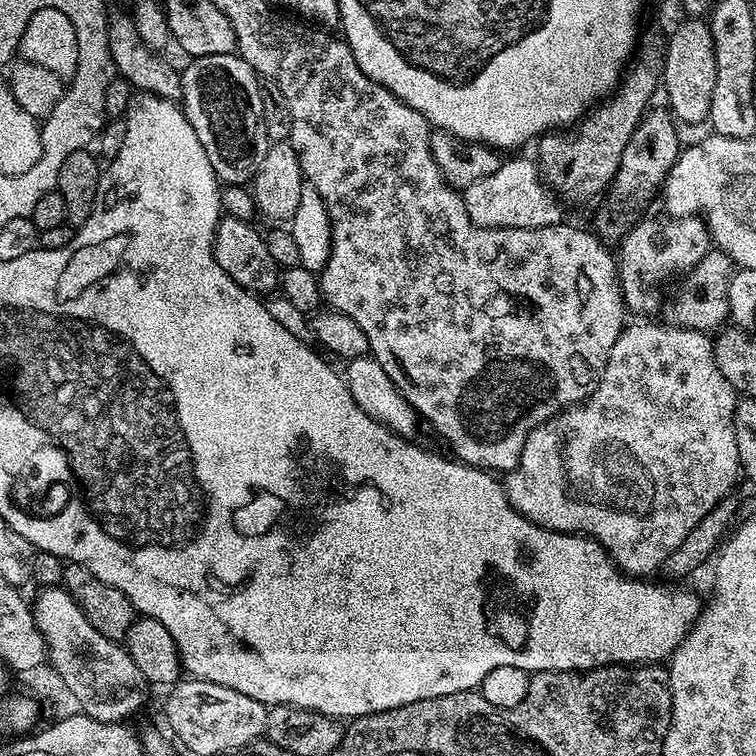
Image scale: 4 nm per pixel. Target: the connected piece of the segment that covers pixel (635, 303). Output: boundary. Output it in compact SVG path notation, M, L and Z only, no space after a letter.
M699 216L663 219L657 224L641 219L633 224L618 246L618 271L620 287L624 289L624 306L629 313L637 312L640 318L651 317L648 316L651 312L659 310L660 284L667 280L675 281L699 266L712 244L708 226Z

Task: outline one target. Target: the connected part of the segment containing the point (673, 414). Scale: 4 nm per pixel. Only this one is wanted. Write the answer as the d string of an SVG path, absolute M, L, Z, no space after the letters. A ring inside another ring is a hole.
M652 322L636 323L640 324L629 323L618 334L618 342L614 342L614 346L610 350L610 358L606 362L606 370L602 374L602 378L591 396L583 404L575 404L572 408L566 408L559 416L551 416L545 424L539 424L526 438L526 446L522 446L522 454L518 458L518 466L503 477L502 483L504 485L504 493L508 499L508 505L514 510L518 510L518 514L522 514L530 522L534 522L538 526L549 528L555 532L574 532L578 536L590 536L607 550L608 557L615 562L616 567L620 569L623 575L633 578L648 578L653 575L651 572L655 568L656 571L663 569L666 558L670 558L670 554L674 554L674 550L678 550L678 546L682 546L682 542L698 526L698 522L702 522L702 518L706 518L706 514L710 514L710 510L714 510L714 506L718 506L721 500L725 499L731 493L728 491L735 486L736 479L741 479L742 469L740 466L740 455L738 454L738 442L734 438L734 410L738 403L738 393L732 388L730 382L722 376L722 371L718 368L713 352L713 341L705 333L695 332L692 328L673 326L668 322L663 322L664 324L648 324Z

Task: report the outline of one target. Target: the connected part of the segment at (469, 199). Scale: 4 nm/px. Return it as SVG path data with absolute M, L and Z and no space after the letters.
M505 159L494 174L463 189L462 195L466 214L470 214L479 228L545 228L565 219L560 209L561 201L544 183L540 169L533 161L531 164L528 160Z

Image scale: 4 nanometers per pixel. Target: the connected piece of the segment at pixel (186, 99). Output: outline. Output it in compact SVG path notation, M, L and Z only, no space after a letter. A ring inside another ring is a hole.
M210 54L197 56L187 61L188 69L183 69L182 107L184 116L194 126L194 134L198 134L198 142L202 142L202 150L206 150L206 158L210 158L210 166L216 172L217 181L224 184L247 185L254 179L262 166L262 158L268 152L269 139L264 121L264 93L261 81L256 72L239 54Z

